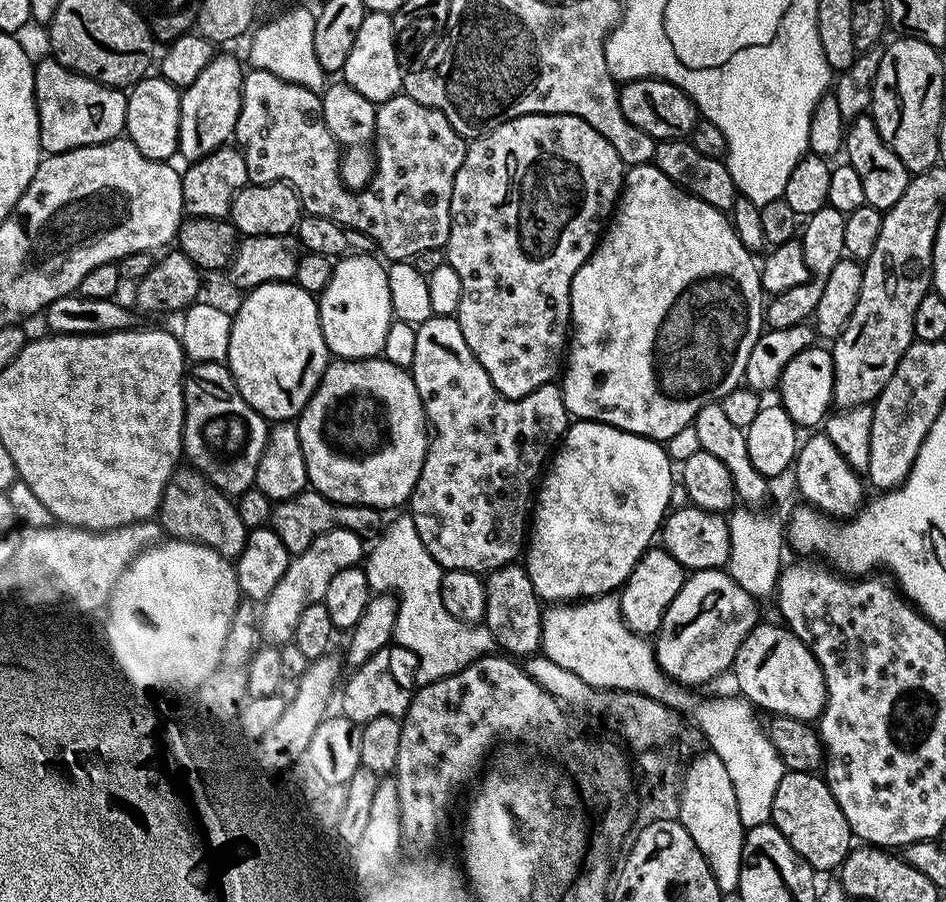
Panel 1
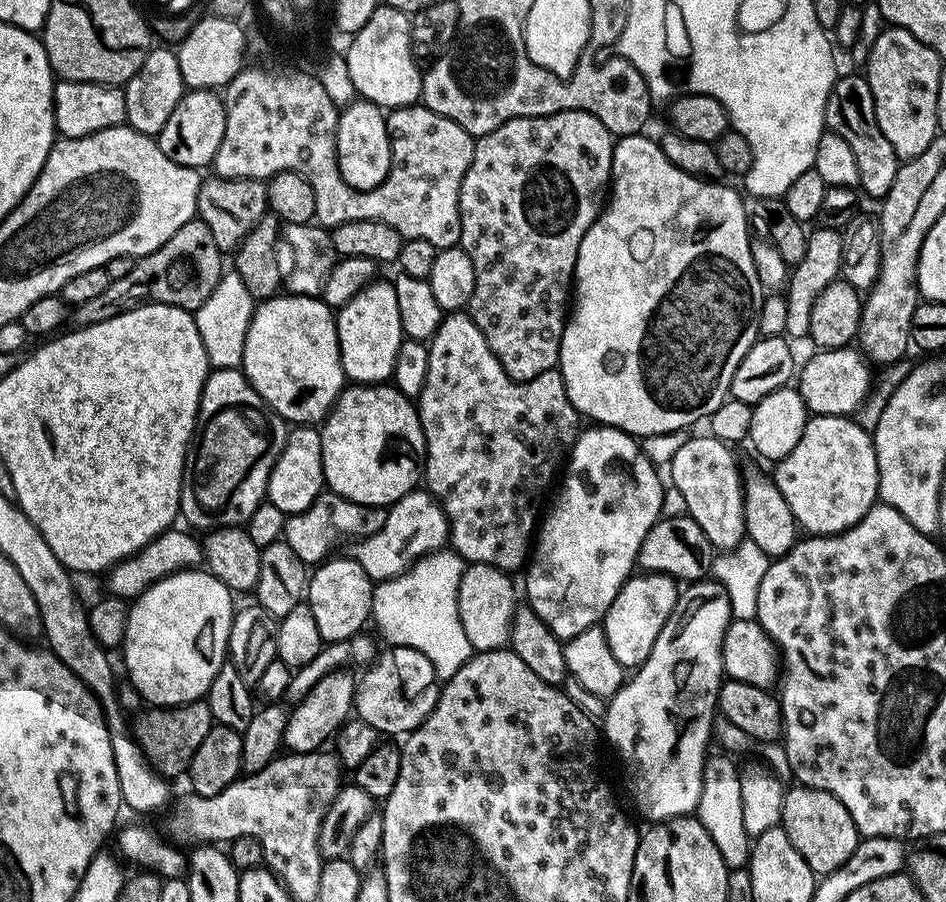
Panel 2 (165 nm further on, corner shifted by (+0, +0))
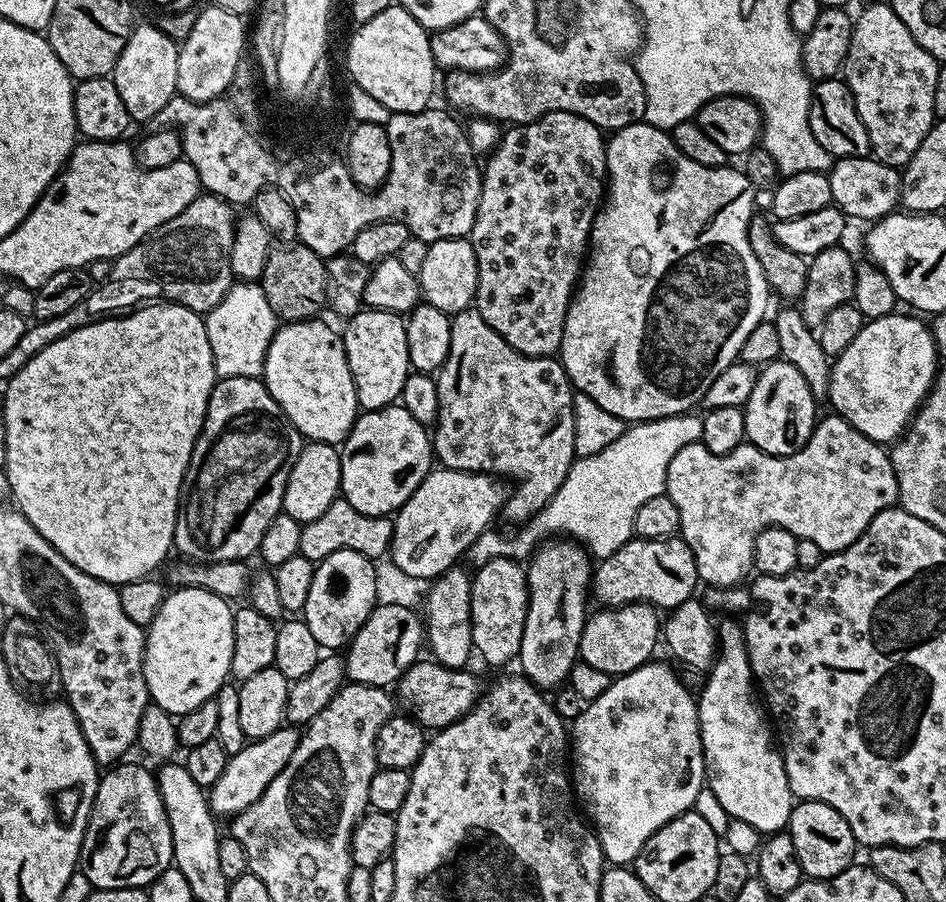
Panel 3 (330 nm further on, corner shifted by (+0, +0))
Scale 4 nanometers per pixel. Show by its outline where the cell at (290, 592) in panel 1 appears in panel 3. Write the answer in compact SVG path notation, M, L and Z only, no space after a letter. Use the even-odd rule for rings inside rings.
M443 466L433 467L431 472L422 478L418 490L410 494L408 501L400 507L392 520L392 547L390 560L395 563L399 570L414 578L426 579L429 582L436 580L445 571L457 563L456 560L465 555L468 547L476 541L478 534L489 531L491 522L503 509L506 492L500 489L501 481L482 472L459 472Z

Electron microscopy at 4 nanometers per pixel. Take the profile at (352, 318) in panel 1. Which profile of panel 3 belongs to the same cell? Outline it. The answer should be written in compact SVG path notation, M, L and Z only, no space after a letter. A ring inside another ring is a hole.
M364 308L358 314L347 317L345 328L342 328L342 339L346 350L346 362L350 366L350 374L356 387L356 403L361 409L387 408L397 403L400 391L410 375L408 347L406 346L405 317L395 312L383 312L373 308Z

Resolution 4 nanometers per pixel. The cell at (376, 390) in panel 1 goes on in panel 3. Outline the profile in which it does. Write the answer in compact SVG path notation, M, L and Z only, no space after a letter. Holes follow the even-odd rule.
M399 403L361 411L339 450L342 499L367 516L391 517L399 512L434 467L429 429Z

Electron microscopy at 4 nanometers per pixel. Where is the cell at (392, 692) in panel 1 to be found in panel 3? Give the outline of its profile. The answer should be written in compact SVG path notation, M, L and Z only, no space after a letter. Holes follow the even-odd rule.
M421 658L402 674L394 688L395 695L404 703L403 711L417 720L426 730L439 730L460 720L482 695L482 683L468 670L445 668L432 658Z

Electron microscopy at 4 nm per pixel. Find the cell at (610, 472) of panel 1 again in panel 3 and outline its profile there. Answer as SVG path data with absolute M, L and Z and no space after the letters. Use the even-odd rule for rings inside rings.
M545 542L530 557L530 565L526 575L528 577L528 613L524 627L524 647L520 649L519 663L524 663L523 675L533 681L541 690L555 689L556 680L565 679L571 673L574 658L580 654L580 630L590 615L588 600L590 601L590 556L575 542Z

